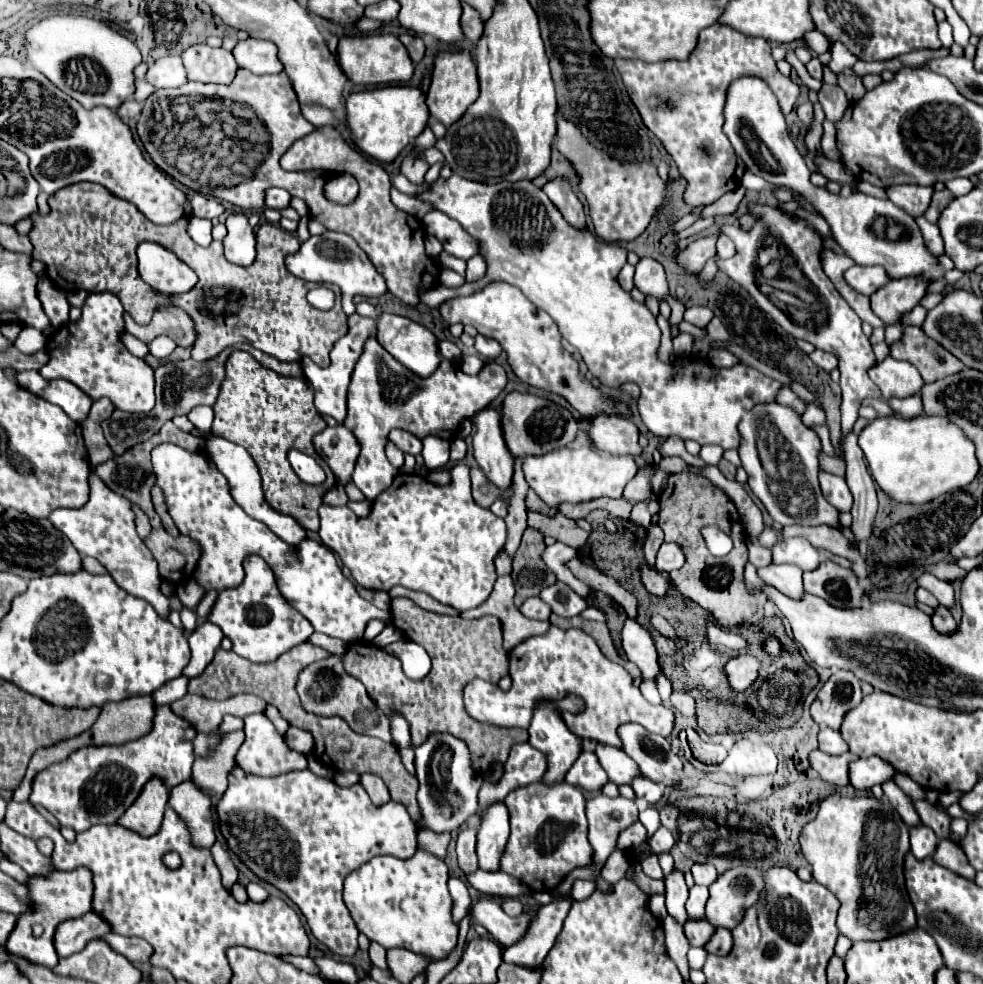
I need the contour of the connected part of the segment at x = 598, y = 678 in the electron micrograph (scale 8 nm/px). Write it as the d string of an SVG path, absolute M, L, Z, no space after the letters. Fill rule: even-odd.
M550 628L548 634L532 637L510 652L512 688L502 692L498 686L474 679L464 688L464 708L480 724L500 728L528 728L534 710L540 702L552 702L566 694L584 698L586 710L580 716L562 712L564 724L578 738L594 740L598 744L622 748L618 728L626 722L636 722L646 730L670 736L674 730L674 710L666 706L652 706L644 700L640 690L632 684L632 676L620 666L602 656L592 636L582 630Z

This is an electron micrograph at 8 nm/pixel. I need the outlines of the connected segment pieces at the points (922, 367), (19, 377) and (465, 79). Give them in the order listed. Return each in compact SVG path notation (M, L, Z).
M904 326L902 338L890 346L890 356L914 364L924 382L936 382L964 370L964 364L944 346L930 340L920 326Z
M36 370L16 372L14 380L20 388L26 388L52 404L58 404L74 422L82 422L90 412L92 400L68 380L46 380Z
M462 48L458 52L440 52L434 58L434 70L432 70L432 84L426 94L426 104L430 114L440 120L444 126L454 124L470 104L474 104L478 98L478 78L476 78L476 66L472 62L470 50Z

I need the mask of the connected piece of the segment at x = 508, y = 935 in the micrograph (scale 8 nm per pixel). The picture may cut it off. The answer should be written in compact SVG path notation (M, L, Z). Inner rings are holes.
M482 898L472 910L470 910L470 918L472 922L478 922L482 924L490 936L502 944L502 946L512 946L516 944L518 940L522 940L522 936L528 932L530 928L530 922L536 918L536 912L538 912L538 904L536 906L530 906L528 910L522 912L522 916L508 916L502 906L494 900L486 900Z

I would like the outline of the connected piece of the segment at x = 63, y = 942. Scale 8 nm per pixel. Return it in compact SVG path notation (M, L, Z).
M88 912L74 920L60 922L54 932L54 948L60 958L72 956L72 954L80 952L80 948L84 948L84 944L88 944L88 940L102 936L104 932L110 932L108 928L110 928L108 922L100 916L96 916L94 912Z

